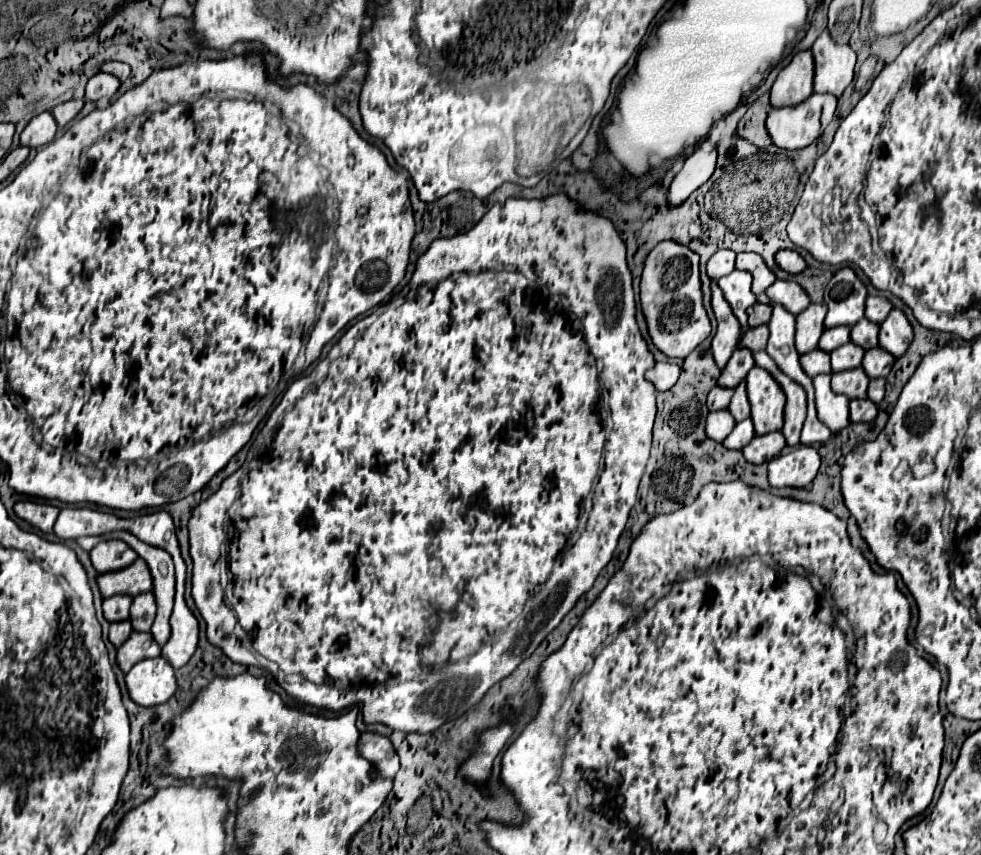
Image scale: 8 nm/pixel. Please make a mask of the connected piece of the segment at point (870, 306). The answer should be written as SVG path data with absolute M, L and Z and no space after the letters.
M868 297L866 301L866 319L874 323L882 323L892 311L892 303L886 297Z

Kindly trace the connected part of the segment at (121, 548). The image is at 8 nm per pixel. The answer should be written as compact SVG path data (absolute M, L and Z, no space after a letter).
M110 539L110 541L102 541L98 543L92 551L90 551L90 559L92 565L98 573L108 573L108 571L118 571L126 565L130 565L138 555L134 553L134 549L130 549L124 541L118 539Z

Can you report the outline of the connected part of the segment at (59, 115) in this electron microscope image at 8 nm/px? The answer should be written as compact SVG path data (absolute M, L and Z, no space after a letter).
M66 101L66 103L56 105L56 107L52 109L52 115L54 115L54 119L56 119L56 123L58 123L60 127L66 127L66 125L80 113L82 105L84 105L84 101Z

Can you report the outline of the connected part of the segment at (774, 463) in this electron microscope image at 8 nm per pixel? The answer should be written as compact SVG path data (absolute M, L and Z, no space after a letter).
M800 445L768 463L768 481L772 487L806 487L820 467L820 455L814 447Z

